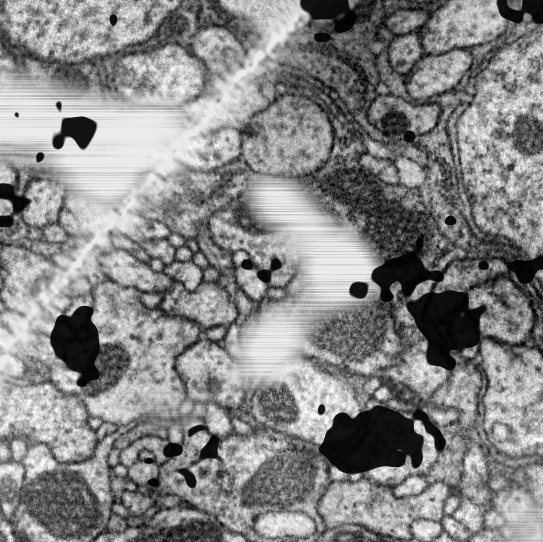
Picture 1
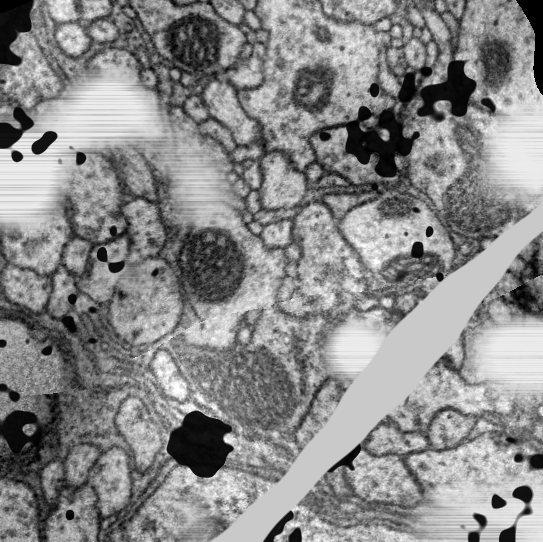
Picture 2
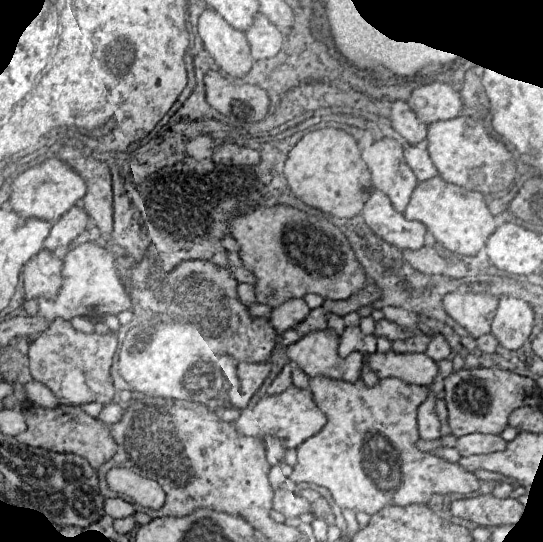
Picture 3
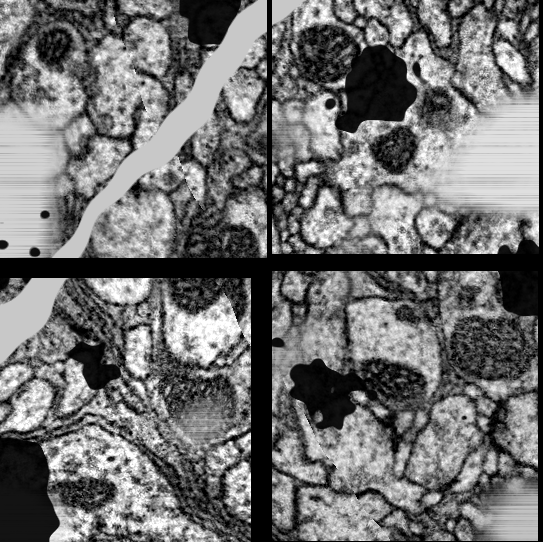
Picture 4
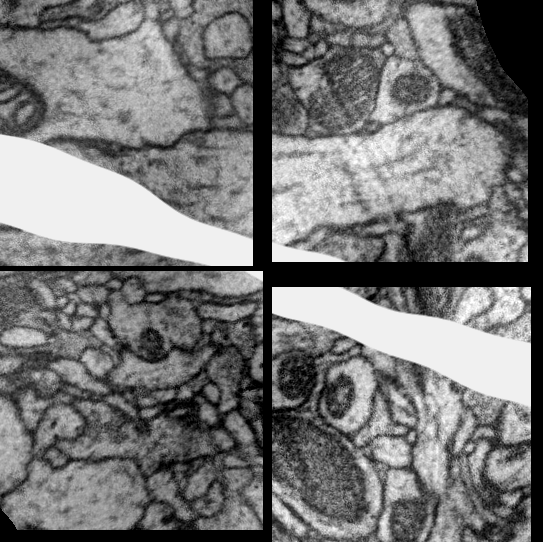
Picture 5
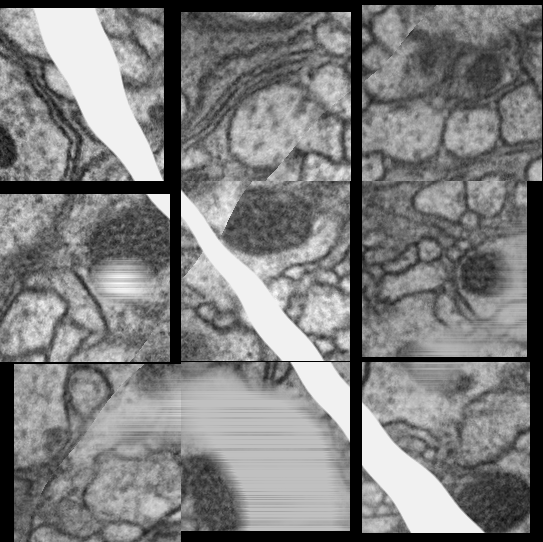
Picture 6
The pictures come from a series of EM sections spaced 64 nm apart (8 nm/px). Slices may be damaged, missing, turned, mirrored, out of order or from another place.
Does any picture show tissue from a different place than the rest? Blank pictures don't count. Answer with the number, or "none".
5

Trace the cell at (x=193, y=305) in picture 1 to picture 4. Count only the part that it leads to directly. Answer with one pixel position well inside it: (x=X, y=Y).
(x=323, y=224)

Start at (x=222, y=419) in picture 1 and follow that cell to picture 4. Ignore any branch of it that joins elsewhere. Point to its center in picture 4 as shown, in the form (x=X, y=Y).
(x=436, y=228)

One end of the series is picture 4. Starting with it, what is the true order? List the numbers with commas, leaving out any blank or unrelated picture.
4, 2, 6, 3, 1

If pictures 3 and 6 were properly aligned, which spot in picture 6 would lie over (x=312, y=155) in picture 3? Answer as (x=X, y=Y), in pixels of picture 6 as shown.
(x=253, y=125)

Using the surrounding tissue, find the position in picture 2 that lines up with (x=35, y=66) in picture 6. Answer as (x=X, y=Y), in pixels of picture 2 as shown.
(x=110, y=521)

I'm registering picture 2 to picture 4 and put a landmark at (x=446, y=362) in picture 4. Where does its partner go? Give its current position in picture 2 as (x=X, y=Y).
(x=449, y=232)

